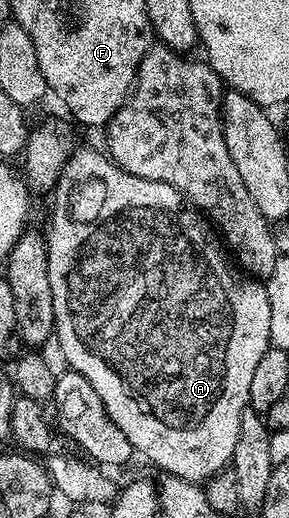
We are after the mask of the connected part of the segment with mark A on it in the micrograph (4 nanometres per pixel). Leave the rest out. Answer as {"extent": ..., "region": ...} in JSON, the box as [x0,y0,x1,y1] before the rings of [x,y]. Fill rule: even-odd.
{"extent":[47,147,271,482],"region":[[[78,147],[61,171],[53,198],[47,247],[51,298],[55,310],[53,326],[56,345],[63,348],[70,369],[83,374],[83,378],[91,382],[91,390],[95,390],[103,406],[107,406],[111,422],[115,422],[115,426],[119,426],[119,430],[127,434],[127,442],[131,442],[134,453],[141,455],[142,452],[155,467],[162,468],[160,471],[170,476],[194,482],[212,480],[217,473],[230,467],[235,454],[239,418],[249,403],[251,377],[255,375],[259,358],[263,358],[265,351],[271,347],[271,302],[267,298],[264,283],[260,279],[242,274],[234,267],[222,241],[215,235],[206,217],[179,190],[175,190],[175,186],[167,186],[167,182],[151,182],[147,178],[139,178],[126,172],[118,164],[114,164],[104,151],[96,152],[93,148]]]}

